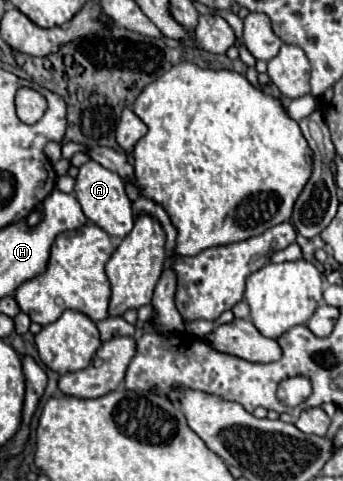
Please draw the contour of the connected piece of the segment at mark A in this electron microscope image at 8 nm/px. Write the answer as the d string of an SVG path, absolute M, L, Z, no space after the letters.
M89 160L87 164L83 164L79 168L77 174L77 184L75 184L75 196L83 208L83 214L95 222L97 226L101 226L109 236L117 236L117 238L125 238L131 228L133 228L133 210L131 210L131 200L125 194L125 182L121 176L117 176L115 172L103 168L99 162Z

